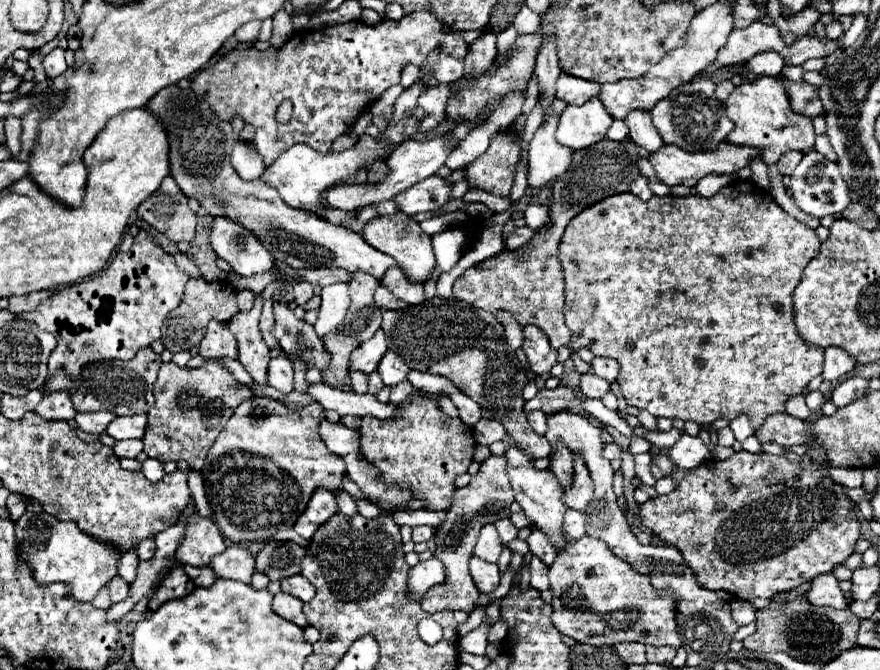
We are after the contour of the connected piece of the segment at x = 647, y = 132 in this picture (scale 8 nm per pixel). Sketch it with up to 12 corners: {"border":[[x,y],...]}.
{"border":[[632,112],[624,122],[630,138],[648,152],[664,146],[650,112]]}

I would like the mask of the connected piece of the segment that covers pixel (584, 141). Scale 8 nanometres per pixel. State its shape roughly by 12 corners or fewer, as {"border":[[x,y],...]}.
{"border":[[592,98],[560,114],[556,140],[572,150],[606,136],[612,118]]}

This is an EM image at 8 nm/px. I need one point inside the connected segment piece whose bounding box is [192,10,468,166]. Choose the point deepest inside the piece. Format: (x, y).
(332, 76)

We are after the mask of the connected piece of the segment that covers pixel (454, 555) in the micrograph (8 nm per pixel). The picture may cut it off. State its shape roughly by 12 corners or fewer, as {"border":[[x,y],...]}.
{"border":[[504,456],[454,490],[436,530],[446,580],[422,608],[472,612],[480,592],[468,560],[484,524],[510,516]]}

